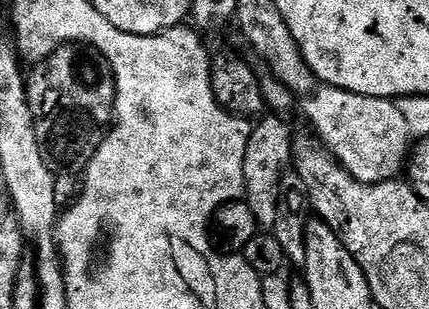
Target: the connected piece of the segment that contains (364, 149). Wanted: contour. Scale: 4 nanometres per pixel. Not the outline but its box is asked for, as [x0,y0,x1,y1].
[306,85,412,185]

